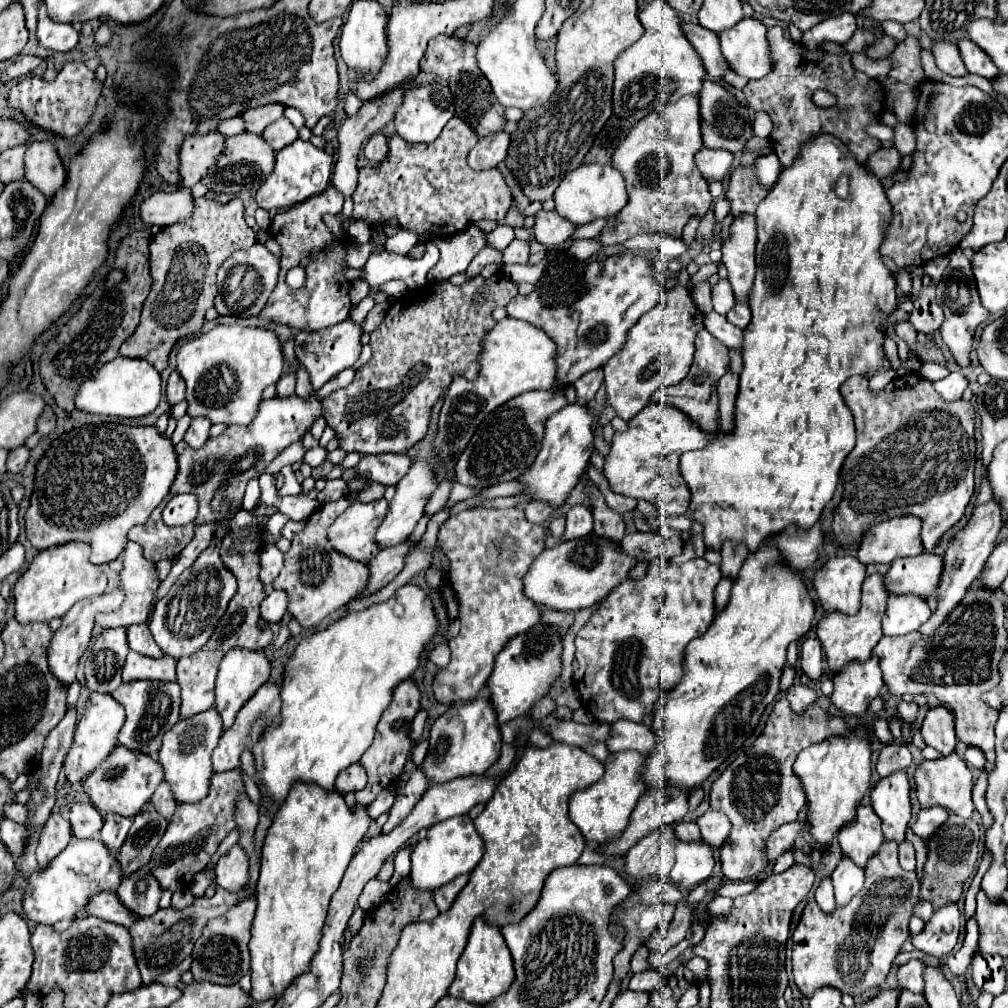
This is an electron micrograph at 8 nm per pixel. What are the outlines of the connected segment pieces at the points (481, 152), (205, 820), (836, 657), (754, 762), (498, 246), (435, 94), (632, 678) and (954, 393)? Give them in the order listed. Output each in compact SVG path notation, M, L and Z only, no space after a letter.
M506 132L480 138L478 144L468 154L468 166L474 170L496 168L496 164L500 164L506 158L508 144L510 144L510 136Z
M228 770L212 776L208 796L198 804L180 804L174 812L168 828L152 852L150 874L158 880L162 890L182 890L190 888L194 876L206 868L212 854L216 854L220 842L236 828L234 822L234 800L244 790L240 770Z
M872 574L864 580L862 586L862 604L856 616L846 616L846 614L826 614L818 626L816 626L816 634L818 640L822 642L822 650L826 654L826 662L830 672L840 672L842 666L858 660L858 662L866 662L872 656L874 646L878 644L878 640L882 638L882 628L880 628L880 620L886 608L886 600L888 600L888 592L884 590L884 576L882 574Z
M780 698L774 704L768 724L764 732L756 738L752 748L740 754L740 758L736 758L712 784L710 808L722 810L732 822L730 836L720 848L722 874L728 880L744 882L772 868L772 864L768 864L764 858L766 838L782 824L794 822L798 818L798 812L806 806L806 794L802 790L802 784L792 772L796 756L812 744L820 744L826 738L846 734L848 726L844 718L818 710L815 702L804 714L796 714L786 698Z
M496 226L486 236L486 246L494 248L494 250L504 250L512 240L514 240L514 228L510 228L510 226Z
M426 82L406 90L406 96L402 98L402 104L398 106L398 112L394 116L394 128L406 142L428 144L440 136L442 128L452 116L454 116L454 102L450 88L440 82Z
M656 558L648 564L644 578L626 580L616 586L614 592L610 592L602 608L596 610L576 634L576 690L580 692L582 704L594 716L594 720L606 724L622 718L642 722L644 714L656 712L662 692L672 688L682 678L682 654L686 644L702 636L716 616L714 588L720 578L720 566L710 564L704 558L694 558L684 564Z
M952 372L950 376L934 382L934 388L940 392L940 396L948 402L952 400L960 400L962 398L962 392L966 390L968 386L968 380L964 378L962 372Z

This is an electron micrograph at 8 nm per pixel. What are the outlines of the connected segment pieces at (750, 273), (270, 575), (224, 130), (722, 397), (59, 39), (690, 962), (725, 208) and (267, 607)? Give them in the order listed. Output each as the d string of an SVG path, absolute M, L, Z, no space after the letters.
M746 212L742 216L734 216L730 236L722 242L722 264L728 270L728 280L732 284L736 302L748 302L756 274L756 242L756 216Z
M264 544L262 552L260 552L260 582L262 584L272 584L274 578L280 574L282 570L282 552L272 546L272 544Z
M242 118L224 120L224 122L218 126L218 132L220 132L222 136L236 136L236 134L244 132L244 122L242 122Z
M732 370L726 372L726 376L722 376L722 380L718 380L718 404L720 404L720 428L730 432L732 424L734 424L734 402L736 402L736 394L738 394L738 374L734 374Z
M40 2L40 14L38 14L38 32L36 32L38 44L50 50L68 52L78 44L78 32L70 24L58 24L52 22L46 14L44 2Z
M692 956L692 958L684 960L684 966L686 966L688 970L692 970L700 982L706 980L706 972L708 972L708 962L706 962L706 960L702 960L702 958L698 958L698 956Z
M724 196L724 198L720 198L720 200L716 200L716 204L714 204L714 214L716 214L716 224L714 224L714 234L718 236L718 232L720 232L720 226L722 226L722 220L724 220L724 216L730 212L730 200Z
M274 590L270 596L266 596L260 604L260 618L264 622L280 622L286 614L286 606L288 606L288 596L286 592Z

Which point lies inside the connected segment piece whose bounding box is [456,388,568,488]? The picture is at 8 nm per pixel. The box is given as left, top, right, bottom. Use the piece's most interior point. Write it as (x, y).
(506, 443)

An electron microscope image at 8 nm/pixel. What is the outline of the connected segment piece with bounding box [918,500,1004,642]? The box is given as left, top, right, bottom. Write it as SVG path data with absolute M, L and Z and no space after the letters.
M990 500L988 504L984 506L978 506L968 524L952 538L952 542L948 544L948 550L946 554L942 556L944 560L944 570L942 570L942 580L938 584L938 590L936 590L936 600L938 600L938 606L936 610L932 612L930 620L926 624L922 624L922 628L918 628L918 632L928 638L928 642L934 638L936 630L946 622L946 616L962 602L962 596L966 596L966 590L974 584L974 580L980 576L980 572L984 570L984 564L990 556L990 552L994 550L996 546L996 540L998 540L998 534L1004 526L1004 512L1002 508L998 508L996 500Z

